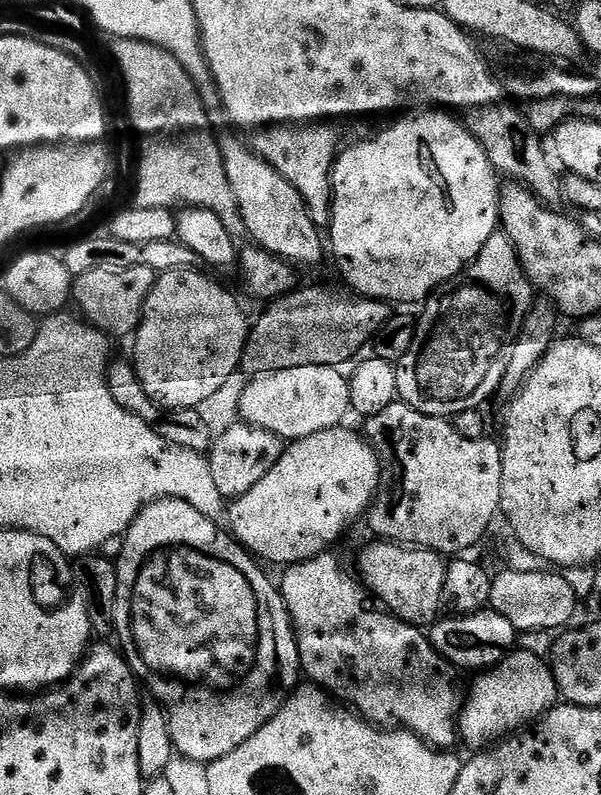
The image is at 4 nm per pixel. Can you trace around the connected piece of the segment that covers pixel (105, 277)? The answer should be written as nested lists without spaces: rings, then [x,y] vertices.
[[[130,266],[114,270],[90,270],[75,277],[72,286],[74,304],[80,307],[79,315],[109,338],[131,337],[140,326],[144,315],[144,303],[150,290],[156,285],[158,273],[146,266]]]

